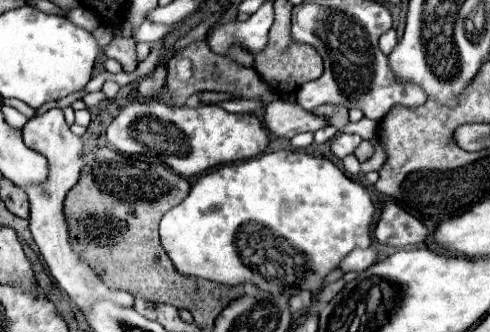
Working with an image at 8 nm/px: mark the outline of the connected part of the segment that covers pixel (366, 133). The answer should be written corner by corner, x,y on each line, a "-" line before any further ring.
363,117
358,122
349,122
343,129
342,133
348,133
348,134
358,134
363,139
369,139
375,137
376,135
376,128
378,123
370,120
368,118

